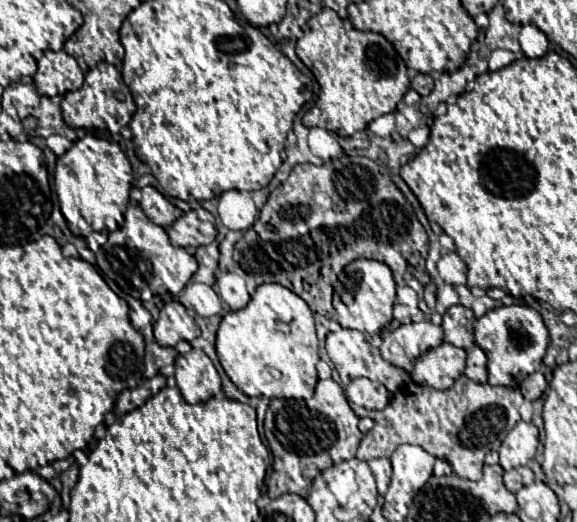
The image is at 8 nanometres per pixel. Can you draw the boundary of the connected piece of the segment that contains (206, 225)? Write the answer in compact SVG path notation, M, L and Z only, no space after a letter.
M200 207L181 215L179 219L175 219L167 227L167 235L169 235L171 243L179 245L179 247L209 245L215 241L217 236L217 229L214 223L214 216Z

